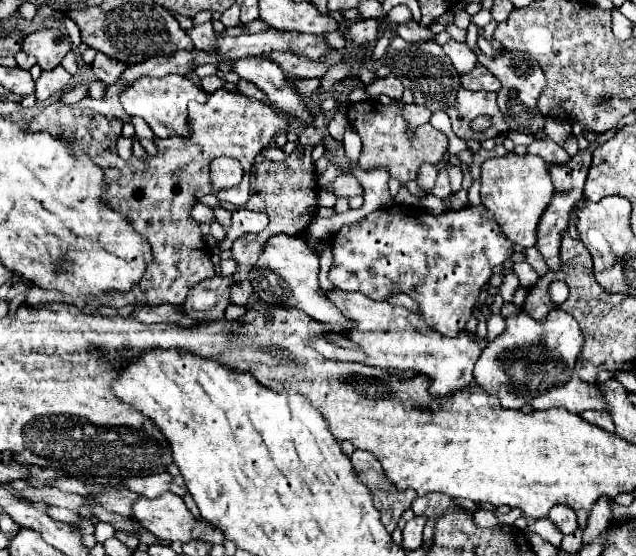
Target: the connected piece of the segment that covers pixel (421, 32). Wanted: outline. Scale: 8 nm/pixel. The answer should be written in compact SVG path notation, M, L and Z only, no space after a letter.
M409 21L409 23L403 23L403 25L395 25L395 33L401 35L405 41L427 41L427 39L435 39L435 35L431 33L429 27L423 27L423 25L417 25L415 21Z

